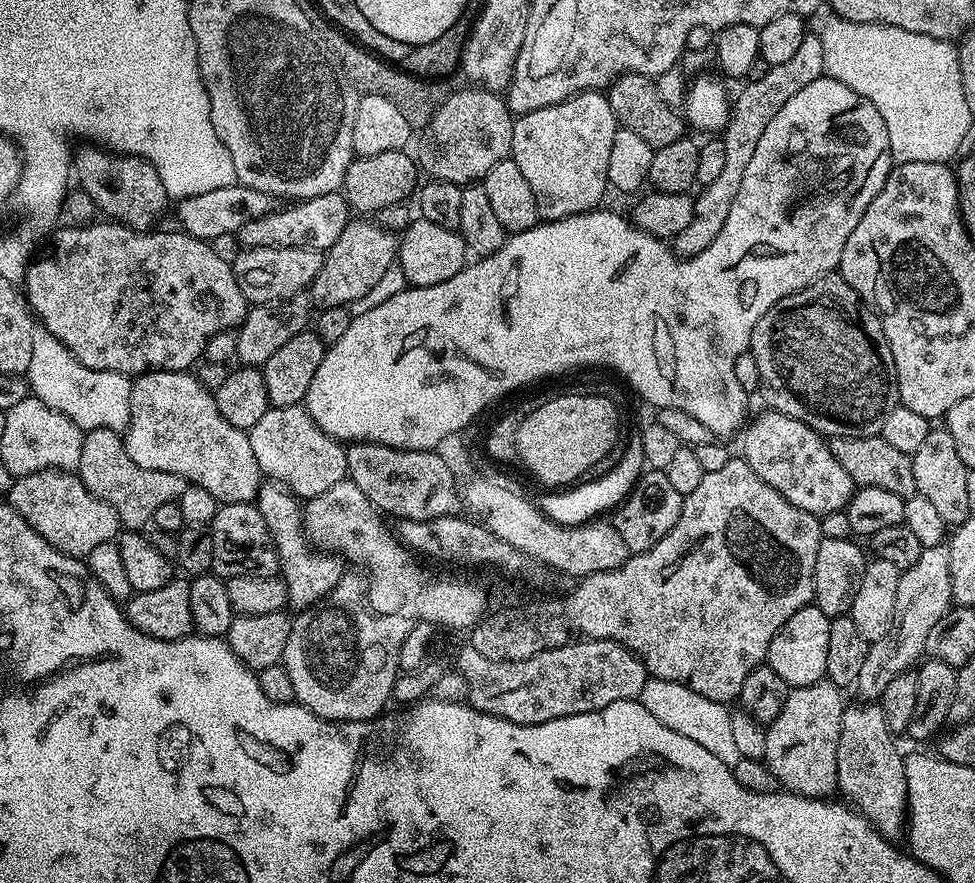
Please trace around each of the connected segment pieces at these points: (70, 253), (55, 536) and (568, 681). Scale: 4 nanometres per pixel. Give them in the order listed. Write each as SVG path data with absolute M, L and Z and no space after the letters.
M115 222L100 223L86 224L83 228L57 227L29 259L22 281L22 292L33 317L42 325L43 331L49 332L54 338L58 338L58 342L66 346L66 350L79 364L90 370L117 372L129 378L143 376L145 372L183 372L191 369L203 357L206 342L210 342L214 334L231 332L240 327L250 307L248 299L244 297L234 278L231 263L227 259L223 260L212 249L215 247L209 241L194 238L183 230L160 232L161 230L127 228L124 224Z
M47 468L34 474L17 476L14 486L6 493L6 499L35 532L42 534L50 546L67 556L87 558L90 550L102 546L102 542L115 541L122 531L114 506L86 490L79 475L68 470Z
M573 639L557 648L546 646L525 660L490 662L471 646L456 656L455 667L468 683L467 703L515 724L541 724L554 718L597 712L610 702L634 700L649 680L646 666L625 644L613 640Z

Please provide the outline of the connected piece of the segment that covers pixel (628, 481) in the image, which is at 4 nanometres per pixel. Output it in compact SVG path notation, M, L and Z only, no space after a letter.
M632 434L628 445L624 448L624 453L620 456L620 461L609 472L604 472L601 476L593 475L583 482L565 487L563 490L545 491L545 496L539 497L538 500L540 509L551 520L556 520L560 524L586 524L590 520L597 519L601 514L611 513L620 501L632 491L636 481L640 479L640 473L644 467L642 438L638 434Z

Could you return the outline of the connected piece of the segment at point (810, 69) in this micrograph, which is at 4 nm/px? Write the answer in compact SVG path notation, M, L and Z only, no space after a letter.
M806 34L802 38L802 46L790 62L774 64L770 74L765 74L758 82L747 82L740 93L735 93L730 104L728 124L725 126L722 139L726 146L726 163L722 165L722 171L714 182L703 185L695 193L694 218L690 218L690 226L682 230L682 234L674 237L674 248L681 257L687 258L706 250L714 238L718 238L718 230L726 226L726 214L730 214L730 206L734 202L734 194L738 194L738 186L742 186L742 174L746 174L746 166L750 162L754 150L758 146L758 138L766 130L770 118L786 106L789 98L794 98L798 90L802 90L809 82L814 82L824 75L824 63L822 62L822 42L819 35Z

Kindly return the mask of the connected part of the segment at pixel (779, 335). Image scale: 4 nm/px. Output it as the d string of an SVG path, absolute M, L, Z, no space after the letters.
M829 274L808 284L801 292L782 298L754 326L750 350L758 362L759 391L773 412L798 418L825 438L833 436L879 436L886 414L897 407L900 395L896 385L894 358L880 325L879 315L839 274Z

